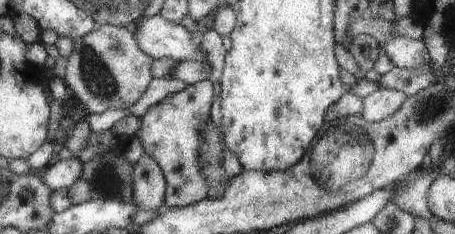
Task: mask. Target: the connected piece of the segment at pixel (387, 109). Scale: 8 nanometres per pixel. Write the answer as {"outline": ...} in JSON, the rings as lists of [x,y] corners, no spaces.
{"outline":[[[381,87],[365,96],[362,118],[368,122],[384,120],[392,116],[393,112],[400,111],[408,96],[405,92]]]}

